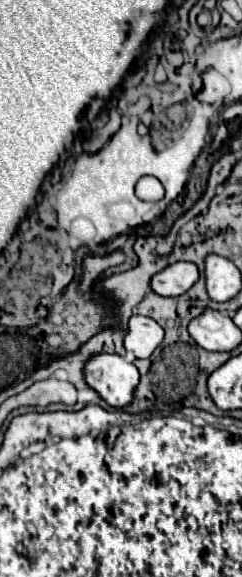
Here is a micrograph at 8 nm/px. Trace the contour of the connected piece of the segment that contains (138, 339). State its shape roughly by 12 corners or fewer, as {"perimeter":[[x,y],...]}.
{"perimeter":[[133,315],[125,349],[147,359],[163,343],[157,321]]}

